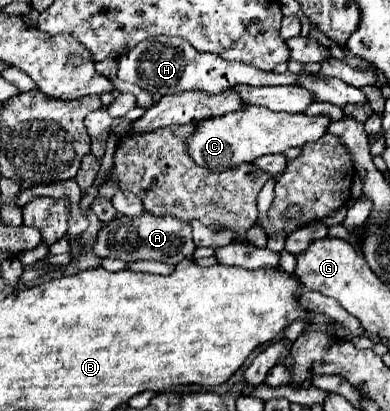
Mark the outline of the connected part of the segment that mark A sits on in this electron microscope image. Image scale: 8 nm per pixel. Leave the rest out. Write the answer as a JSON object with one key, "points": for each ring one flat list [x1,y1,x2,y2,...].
{"points":[[144,212,138,218,114,218,106,228,98,232,94,254,100,258,118,258,124,262,136,260,158,260,164,264,178,264,182,260,192,260,196,244,192,240,192,226,174,220,174,216,150,216]]}

